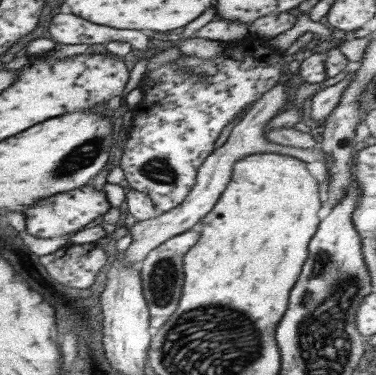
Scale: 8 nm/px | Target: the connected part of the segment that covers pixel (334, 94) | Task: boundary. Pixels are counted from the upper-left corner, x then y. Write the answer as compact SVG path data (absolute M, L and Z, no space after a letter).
M348 62L348 66L346 66L348 76L346 76L342 82L334 84L334 86L328 86L328 88L320 90L318 94L310 96L310 100L312 100L310 120L312 120L312 122L316 122L316 124L326 122L326 118L328 118L328 116L334 112L334 108L338 106L344 88L354 80L354 74L356 74L358 68L360 68L360 62Z

